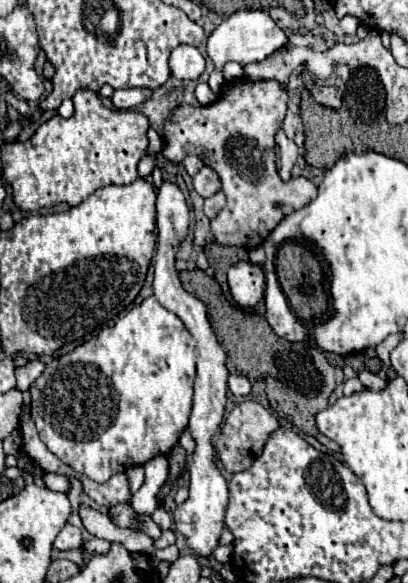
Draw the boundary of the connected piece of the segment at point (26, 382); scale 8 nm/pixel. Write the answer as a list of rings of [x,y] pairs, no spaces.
[[[30,359],[26,365],[16,367],[16,389],[18,391],[28,391],[28,387],[40,377],[44,369],[44,363],[40,359]]]

